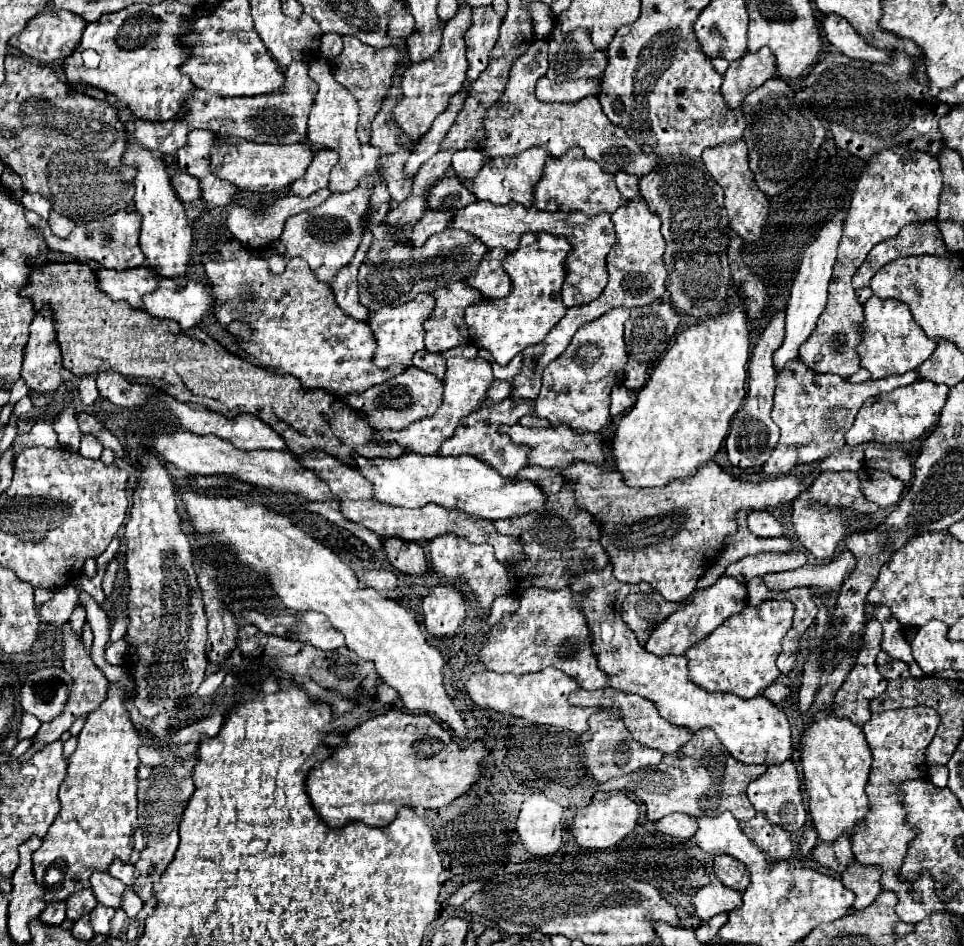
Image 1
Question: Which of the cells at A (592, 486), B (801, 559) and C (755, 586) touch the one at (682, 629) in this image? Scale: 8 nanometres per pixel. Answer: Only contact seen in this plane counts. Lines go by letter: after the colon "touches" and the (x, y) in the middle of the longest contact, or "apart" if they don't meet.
A: touches (688, 596)
B: touches (735, 578)
C: touches (747, 593)

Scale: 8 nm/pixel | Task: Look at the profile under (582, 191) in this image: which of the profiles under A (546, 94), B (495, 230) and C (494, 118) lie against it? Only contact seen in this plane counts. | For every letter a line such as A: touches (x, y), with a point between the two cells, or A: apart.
A: apart
B: touches (571, 211)
C: touches (586, 157)

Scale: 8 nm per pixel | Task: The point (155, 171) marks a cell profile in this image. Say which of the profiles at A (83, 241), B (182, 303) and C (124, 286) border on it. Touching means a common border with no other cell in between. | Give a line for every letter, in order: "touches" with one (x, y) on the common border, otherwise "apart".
A: touches (138, 235)
B: touches (175, 282)
C: touches (152, 271)

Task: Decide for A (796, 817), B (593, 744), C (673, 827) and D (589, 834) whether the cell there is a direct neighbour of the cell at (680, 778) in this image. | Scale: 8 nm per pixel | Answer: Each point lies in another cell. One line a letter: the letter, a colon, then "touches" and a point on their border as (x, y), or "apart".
A: touches (746, 792)
B: touches (643, 767)
C: touches (676, 812)
D: touches (631, 796)

